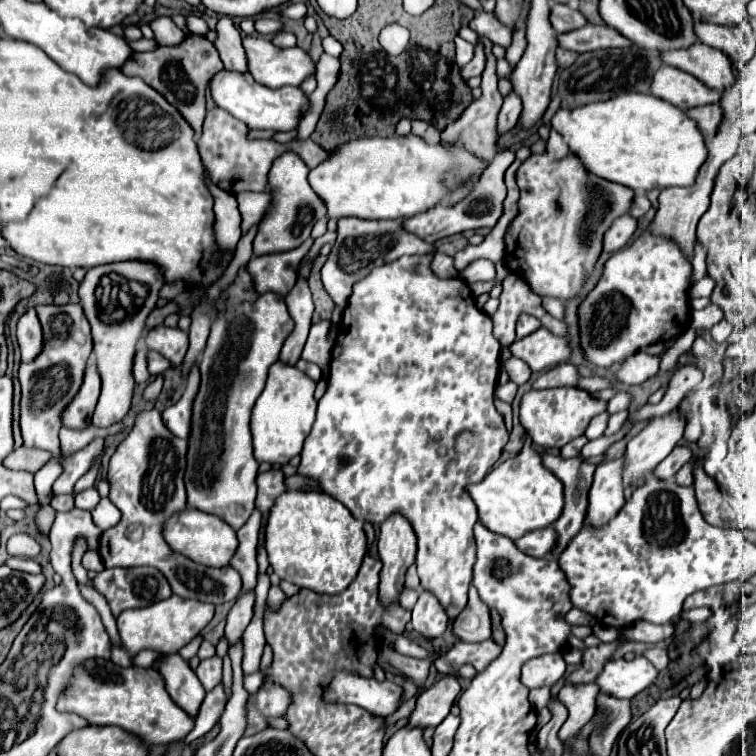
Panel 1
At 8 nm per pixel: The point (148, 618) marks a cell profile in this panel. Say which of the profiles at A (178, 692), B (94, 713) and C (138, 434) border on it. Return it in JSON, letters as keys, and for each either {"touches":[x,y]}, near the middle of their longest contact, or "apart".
{"A":{"touches":[170,653]},"B":{"touches":[120,665]},"C":{"touches":[193,599]}}

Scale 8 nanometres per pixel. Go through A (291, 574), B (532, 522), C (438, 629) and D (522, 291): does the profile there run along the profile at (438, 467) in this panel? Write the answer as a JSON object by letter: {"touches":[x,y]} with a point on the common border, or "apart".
{"A":{"touches":[343,505]},"B":{"touches":[471,497]},"C":{"touches":[437,601]},"D":{"touches":[493,333]}}

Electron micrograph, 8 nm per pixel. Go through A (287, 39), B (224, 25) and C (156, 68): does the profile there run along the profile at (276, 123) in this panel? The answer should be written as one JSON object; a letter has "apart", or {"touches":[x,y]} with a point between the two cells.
{"A":"apart","B":{"touches":[235,70]},"C":{"touches":[213,76]}}

